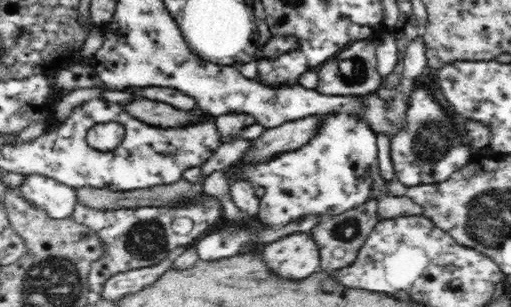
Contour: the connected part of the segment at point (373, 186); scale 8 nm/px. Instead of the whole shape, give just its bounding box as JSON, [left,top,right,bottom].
[236,112,388,227]

